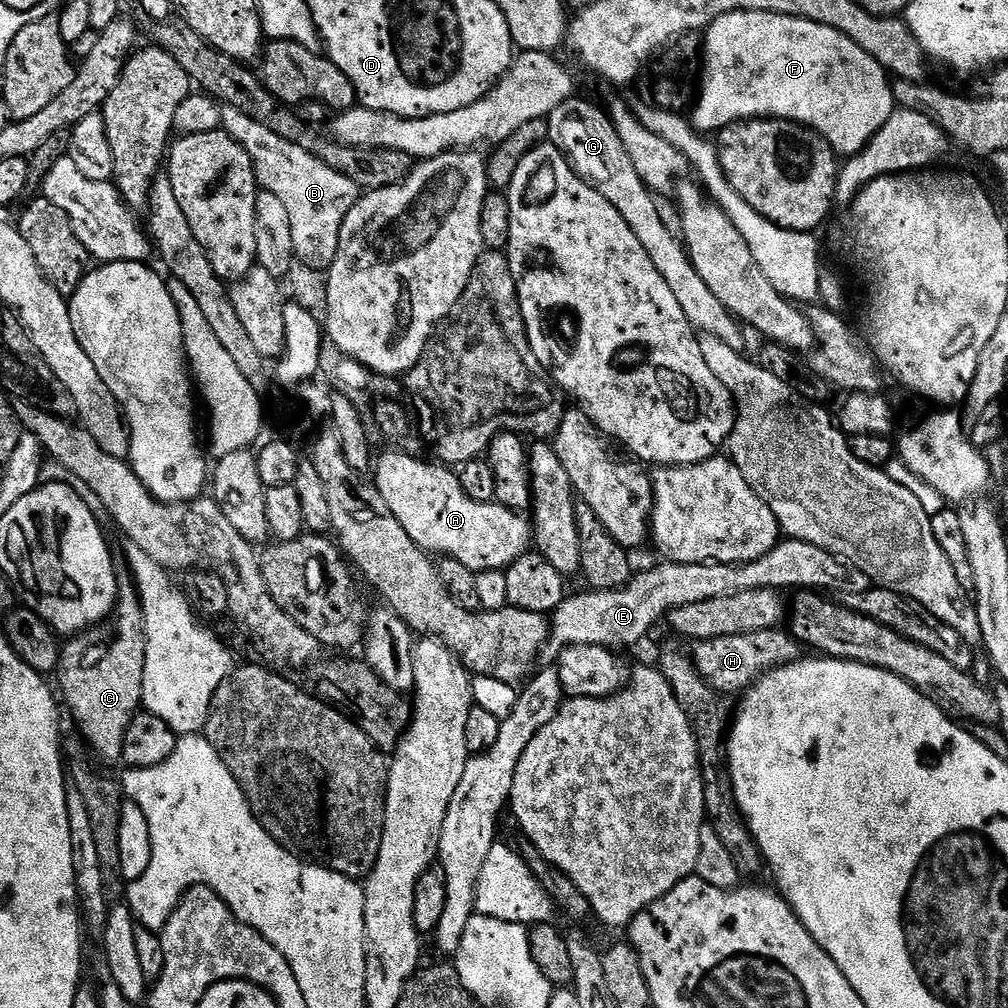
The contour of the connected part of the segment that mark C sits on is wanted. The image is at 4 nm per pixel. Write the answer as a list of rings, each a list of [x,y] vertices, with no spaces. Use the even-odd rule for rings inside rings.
[[[123,606],[117,607],[115,611],[111,613],[103,622],[97,623],[95,626],[71,637],[72,640],[69,644],[65,643],[63,645],[62,651],[60,653],[60,662],[56,666],[56,671],[54,673],[54,679],[60,683],[59,695],[62,697],[64,695],[63,703],[66,705],[68,703],[68,708],[72,711],[72,720],[76,723],[76,728],[78,731],[84,735],[84,740],[86,743],[92,747],[91,755],[95,757],[97,761],[105,760],[106,763],[112,764],[117,763],[120,760],[120,755],[122,754],[122,738],[126,738],[126,726],[130,726],[133,716],[137,712],[141,711],[143,698],[143,664],[144,655],[146,654],[146,644],[147,639],[144,637],[144,624],[143,624],[143,610],[139,606],[133,606],[133,608],[123,608]]]

